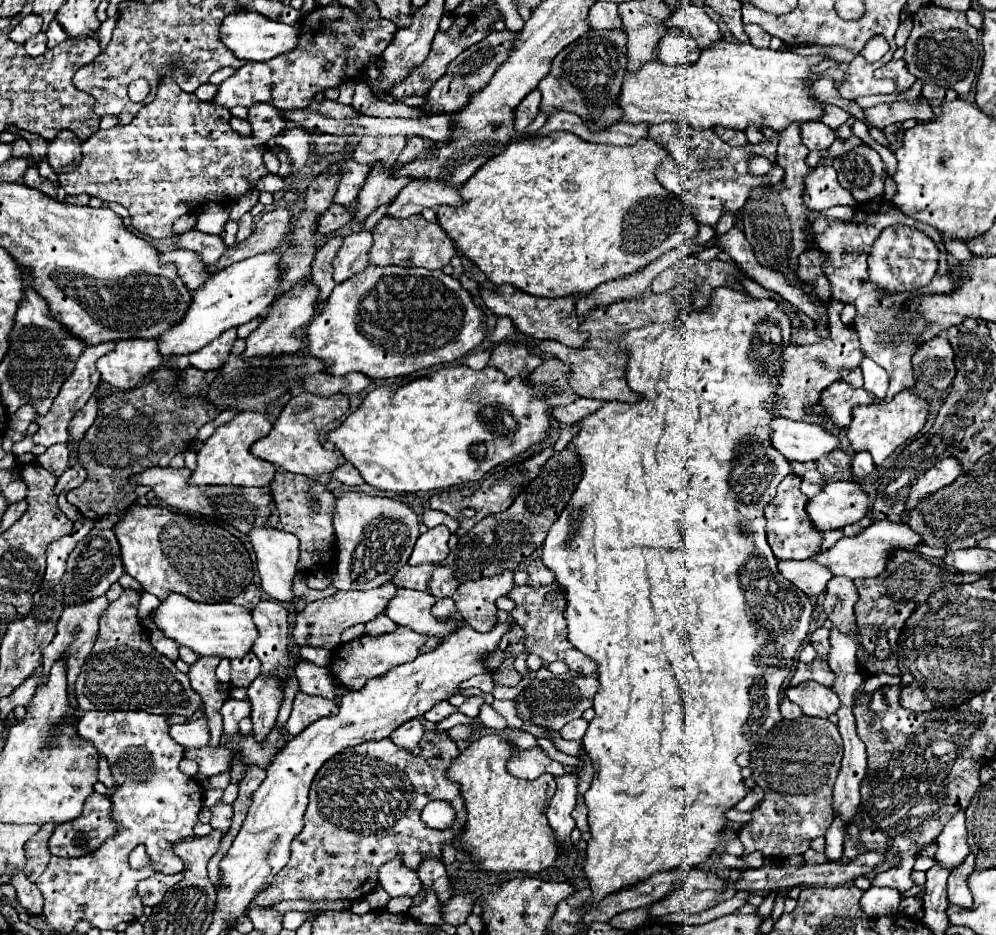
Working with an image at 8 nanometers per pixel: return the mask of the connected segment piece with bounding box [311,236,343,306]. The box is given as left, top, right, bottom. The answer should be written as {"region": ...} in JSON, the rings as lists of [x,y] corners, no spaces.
{"region":[[[333,236],[323,248],[317,250],[317,256],[315,256],[315,262],[313,262],[313,272],[311,272],[311,280],[315,282],[315,286],[319,288],[319,298],[317,298],[317,306],[325,304],[331,290],[335,288],[335,282],[333,282],[333,258],[337,254],[337,250],[341,248],[341,242],[343,238],[341,236]]]}

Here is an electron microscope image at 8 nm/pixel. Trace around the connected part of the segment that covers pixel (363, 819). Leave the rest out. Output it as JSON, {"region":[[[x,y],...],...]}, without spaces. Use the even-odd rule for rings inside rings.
{"region":[[[425,732],[419,742],[421,752],[411,754],[395,746],[389,738],[379,742],[363,742],[347,748],[329,758],[315,774],[309,792],[309,806],[305,812],[305,826],[291,842],[291,860],[275,876],[269,888],[255,898],[257,906],[273,906],[283,900],[359,900],[371,894],[377,886],[377,870],[383,862],[401,856],[407,868],[419,866],[423,854],[435,854],[441,858],[443,842],[453,842],[459,830],[465,826],[465,806],[459,794],[459,786],[447,778],[447,768],[459,754],[455,740],[447,732]],[[433,800],[447,800],[455,812],[457,822],[451,830],[431,830],[421,820],[421,810]]]}

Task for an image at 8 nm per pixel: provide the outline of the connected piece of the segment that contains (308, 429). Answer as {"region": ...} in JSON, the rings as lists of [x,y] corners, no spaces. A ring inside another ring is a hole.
{"region":[[[301,392],[295,398],[291,398],[291,402],[283,408],[281,416],[273,424],[271,434],[257,440],[251,446],[251,454],[287,470],[287,472],[293,472],[293,474],[305,474],[305,476],[331,474],[331,470],[335,470],[335,466],[343,466],[347,460],[337,450],[327,450],[321,444],[319,434],[327,426],[315,426],[315,422],[331,424],[331,422],[339,420],[341,416],[345,416],[347,410],[349,410],[349,396],[335,394],[329,398],[319,398],[315,394]]]}

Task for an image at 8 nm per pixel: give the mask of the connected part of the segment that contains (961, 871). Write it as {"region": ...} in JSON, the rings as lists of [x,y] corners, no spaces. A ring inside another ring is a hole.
{"region":[[[969,854],[965,858],[965,862],[955,868],[949,874],[949,882],[947,882],[947,900],[959,908],[971,908],[973,906],[973,898],[971,898],[971,890],[967,886],[967,878],[975,868],[975,854]]]}

